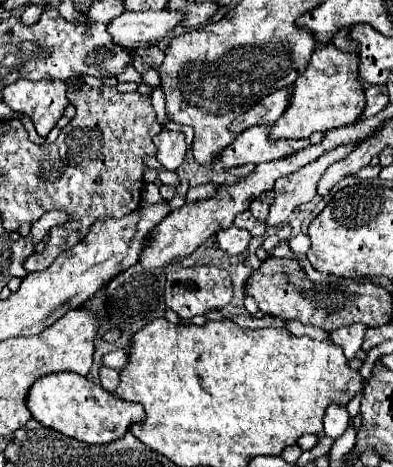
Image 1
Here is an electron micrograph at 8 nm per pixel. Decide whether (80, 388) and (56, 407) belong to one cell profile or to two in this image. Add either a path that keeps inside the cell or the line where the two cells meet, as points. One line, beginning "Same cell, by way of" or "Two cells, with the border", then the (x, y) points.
Same cell, by way of (66, 395)

